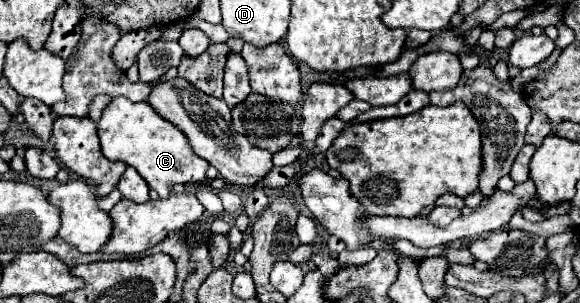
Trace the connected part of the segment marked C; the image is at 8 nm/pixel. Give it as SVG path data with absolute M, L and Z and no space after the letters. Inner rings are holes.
M112 98L98 122L98 136L102 154L108 160L120 160L136 168L136 172L146 180L150 188L158 192L160 198L166 198L174 184L196 184L206 178L208 162L194 154L188 138L168 120L160 118L148 102L134 104L128 98Z

